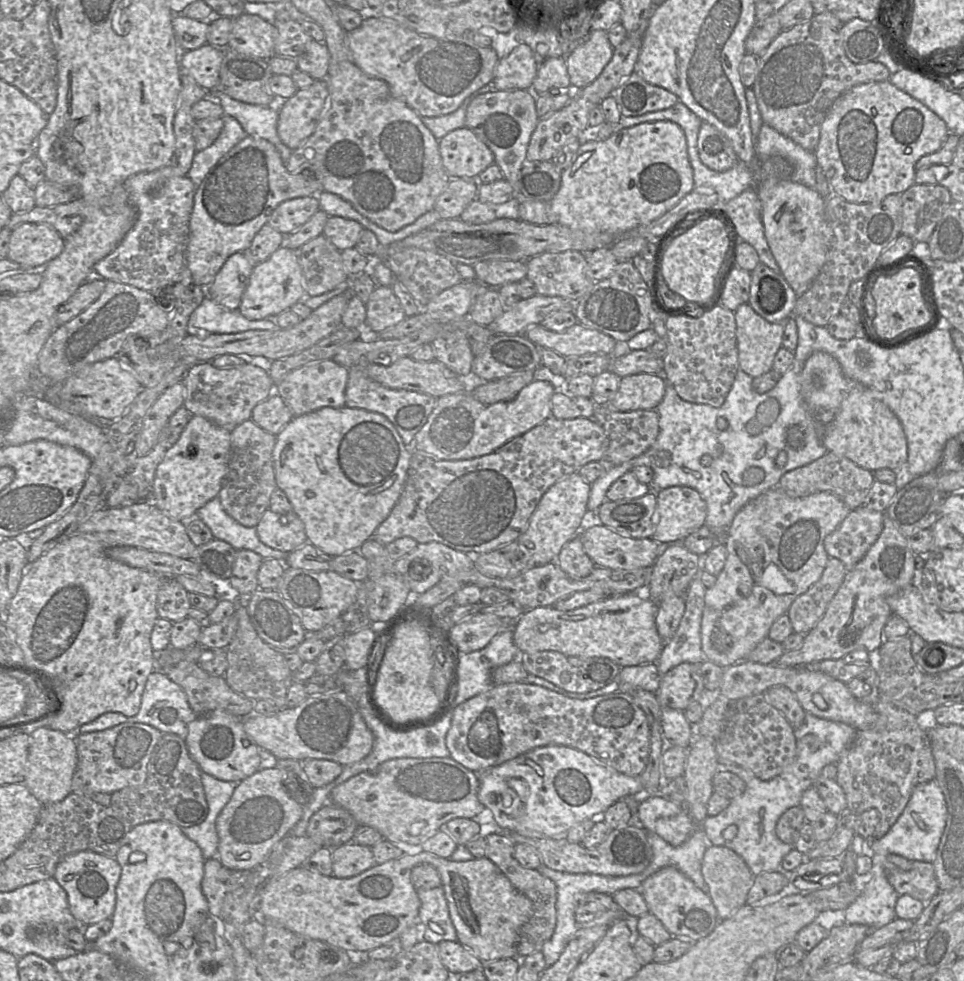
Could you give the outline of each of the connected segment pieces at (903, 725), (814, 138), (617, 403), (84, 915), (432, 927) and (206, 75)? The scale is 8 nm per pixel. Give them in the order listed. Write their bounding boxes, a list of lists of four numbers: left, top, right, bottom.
[[836,695,935,840],[751,12,891,152],[609,373,666,412],[53,850,121,926],[416,887,458,944],[179,43,223,93]]

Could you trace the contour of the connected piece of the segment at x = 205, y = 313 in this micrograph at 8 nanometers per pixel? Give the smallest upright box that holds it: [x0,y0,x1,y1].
[189,296,277,334]

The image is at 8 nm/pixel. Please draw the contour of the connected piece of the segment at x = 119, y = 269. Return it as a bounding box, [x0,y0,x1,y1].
[94,164,197,294]

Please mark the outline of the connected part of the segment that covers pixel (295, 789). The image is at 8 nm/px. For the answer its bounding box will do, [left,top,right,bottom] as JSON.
[276,759,314,806]

